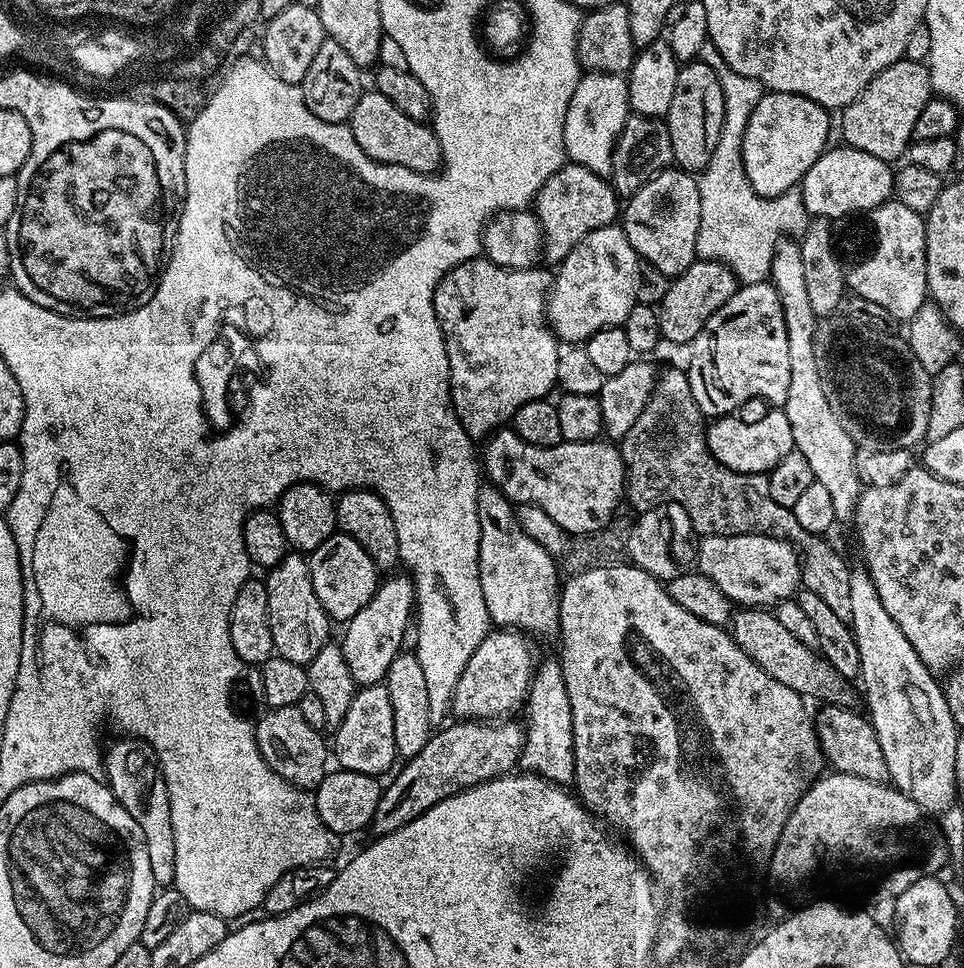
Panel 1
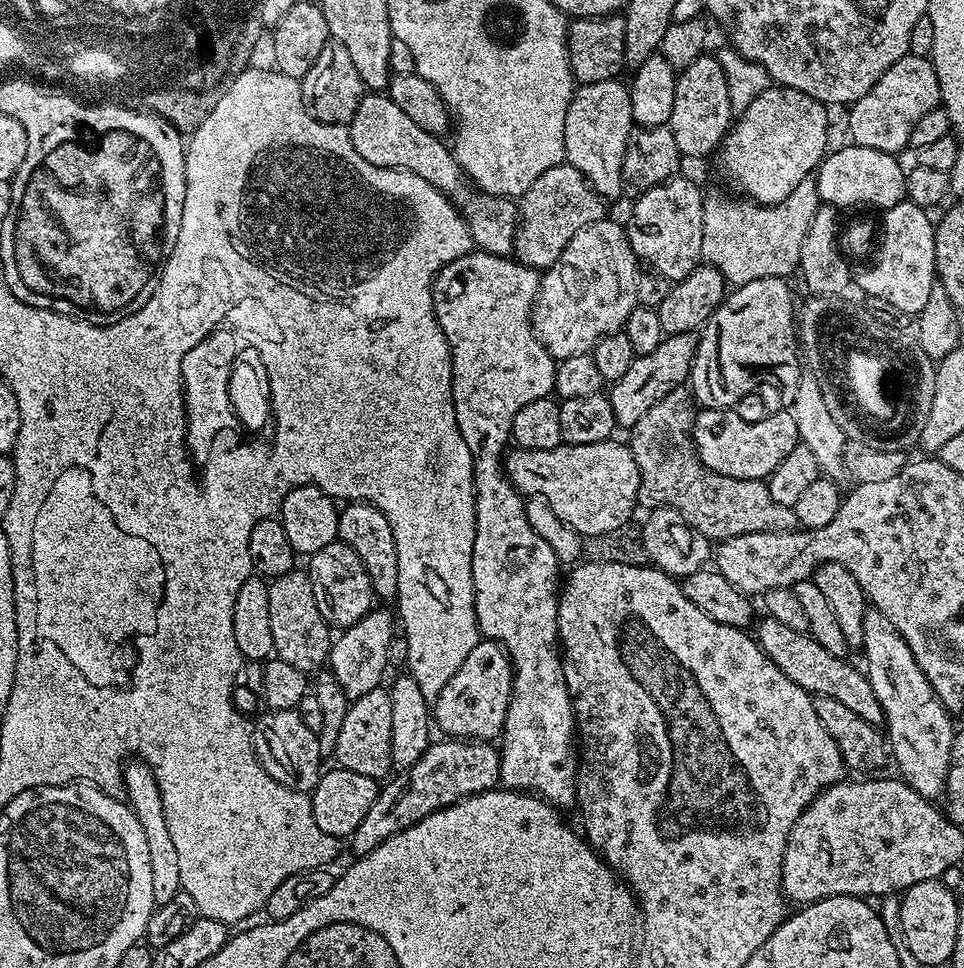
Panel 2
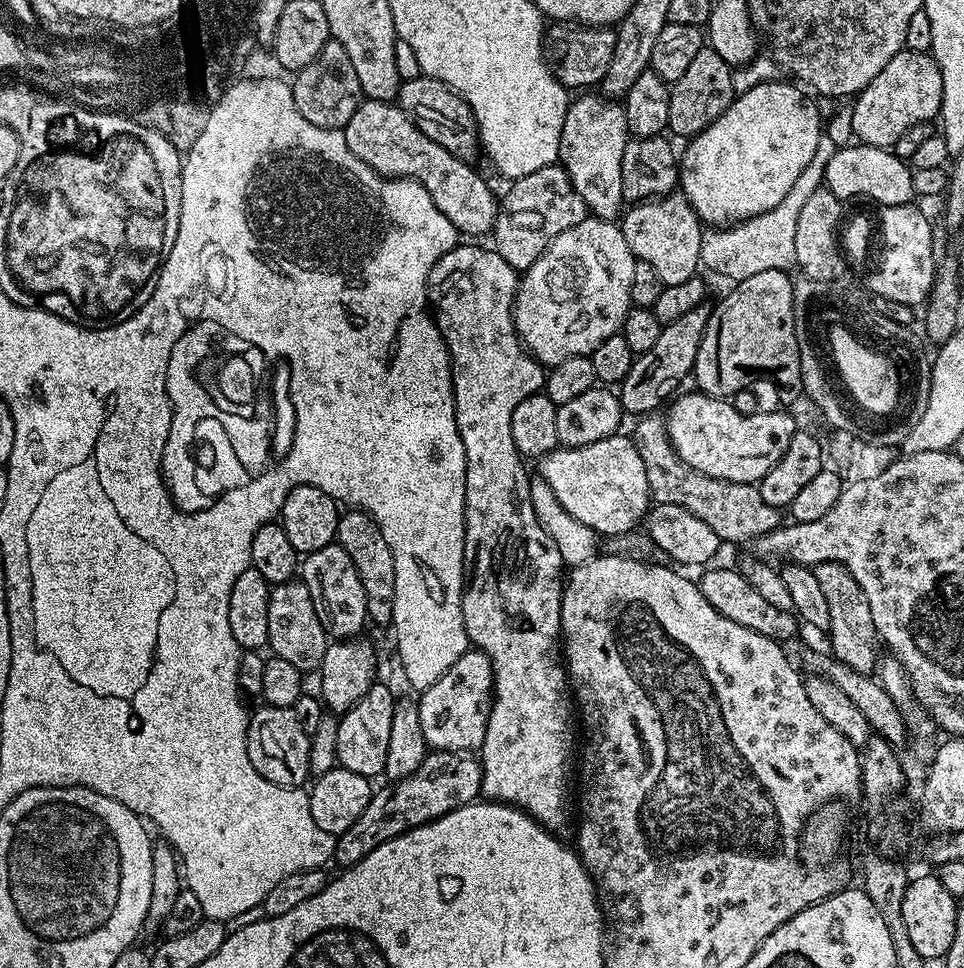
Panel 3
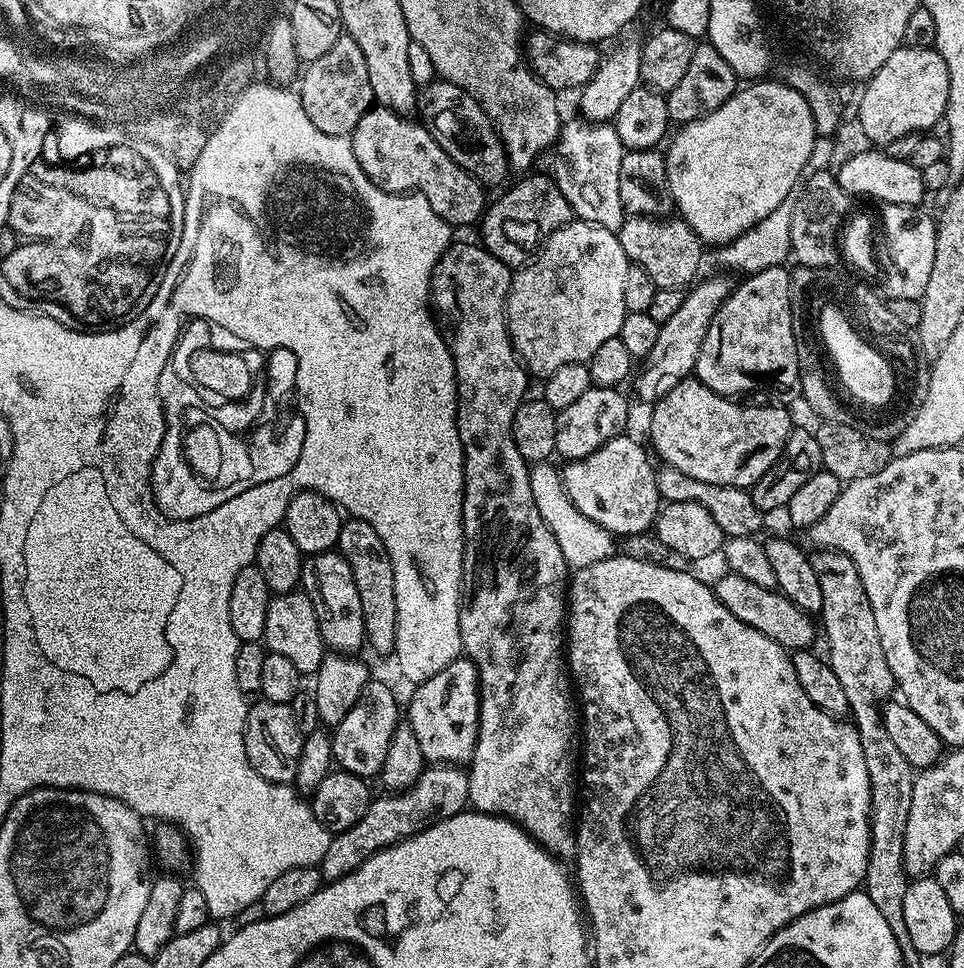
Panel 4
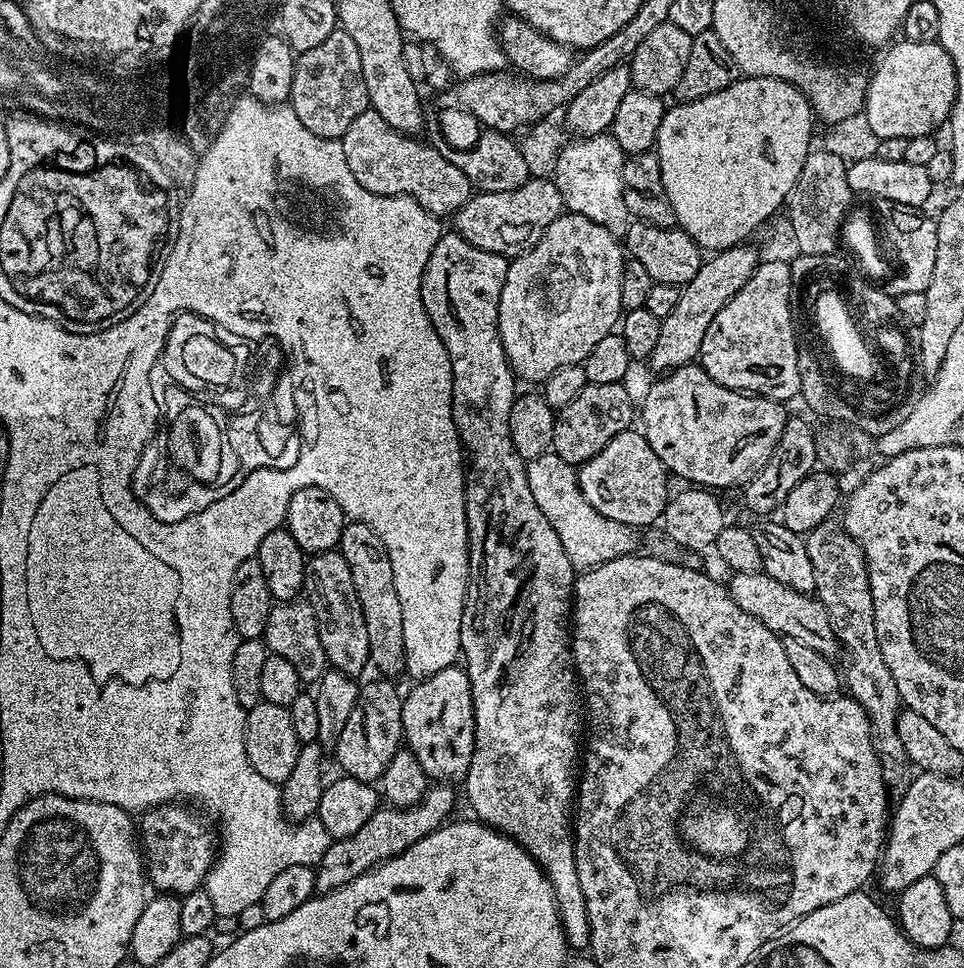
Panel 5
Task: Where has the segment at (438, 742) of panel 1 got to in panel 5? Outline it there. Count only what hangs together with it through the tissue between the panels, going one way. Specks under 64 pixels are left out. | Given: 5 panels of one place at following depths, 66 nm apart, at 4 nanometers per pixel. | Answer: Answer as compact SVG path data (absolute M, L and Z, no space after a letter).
M444 782L429 787L424 797L409 808L380 806L354 834L333 839L326 854L322 854L319 864L315 865L317 893L335 892L337 888L346 886L346 882L354 882L354 878L366 874L385 860L402 854L407 848L414 846L414 842L426 838L441 827L451 817L448 815L456 804L456 796L448 788L451 787Z

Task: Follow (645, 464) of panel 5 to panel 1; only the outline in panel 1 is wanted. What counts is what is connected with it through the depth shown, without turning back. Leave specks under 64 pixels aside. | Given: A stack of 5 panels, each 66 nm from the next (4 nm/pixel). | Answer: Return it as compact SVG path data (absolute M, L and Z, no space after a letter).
M497 430L487 437L488 444L482 448L482 472L488 475L487 483L493 488L500 489L506 499L513 505L528 504L532 508L546 510L562 530L579 538L588 535L589 532L597 532L609 527L613 523L612 515L616 512L620 500L626 496L626 477L624 475L624 455L620 453L615 443L605 442L603 439L587 440L581 444L569 444L561 442L552 448L534 446L526 442L511 430Z

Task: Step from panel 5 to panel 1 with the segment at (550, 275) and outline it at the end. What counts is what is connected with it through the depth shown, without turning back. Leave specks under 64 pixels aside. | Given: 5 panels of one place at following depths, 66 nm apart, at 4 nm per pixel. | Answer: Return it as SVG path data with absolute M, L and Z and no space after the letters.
M607 224L586 234L568 257L560 261L548 294L546 320L557 341L580 344L598 330L623 325L626 314L636 305L640 265L623 227Z

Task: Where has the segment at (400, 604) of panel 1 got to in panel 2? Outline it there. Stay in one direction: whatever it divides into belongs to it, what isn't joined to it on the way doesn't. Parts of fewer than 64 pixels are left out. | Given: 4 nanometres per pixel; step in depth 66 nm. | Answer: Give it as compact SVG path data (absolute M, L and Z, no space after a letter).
M374 608L354 626L343 629L329 649L328 670L350 700L369 693L383 683L381 680L388 664L392 634L396 631L393 613L389 612Z

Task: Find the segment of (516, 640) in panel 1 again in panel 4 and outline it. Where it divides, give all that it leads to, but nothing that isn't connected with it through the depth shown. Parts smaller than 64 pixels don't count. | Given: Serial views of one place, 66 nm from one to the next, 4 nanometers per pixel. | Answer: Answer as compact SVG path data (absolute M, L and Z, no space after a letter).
M461 658L450 662L438 674L434 674L426 682L415 685L412 701L406 704L406 723L414 730L418 738L418 746L422 746L422 754L429 765L455 764L464 766L471 761L476 749L476 739L480 733L480 675L473 660Z

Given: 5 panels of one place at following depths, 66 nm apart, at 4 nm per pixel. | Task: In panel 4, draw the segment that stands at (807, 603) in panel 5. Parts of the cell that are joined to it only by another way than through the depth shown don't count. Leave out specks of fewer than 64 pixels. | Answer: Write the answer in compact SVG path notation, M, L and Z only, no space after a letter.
M728 572L720 581L715 581L714 591L726 610L742 618L746 626L754 626L754 630L766 634L766 638L781 644L785 650L804 650L811 645L808 643L812 640L813 617L776 588L763 588L758 582L749 582L747 578Z

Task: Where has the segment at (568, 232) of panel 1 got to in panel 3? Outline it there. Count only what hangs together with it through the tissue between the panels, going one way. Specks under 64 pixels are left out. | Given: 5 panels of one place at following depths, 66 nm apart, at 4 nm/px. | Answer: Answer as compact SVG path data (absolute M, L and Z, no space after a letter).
M559 163L547 164L542 170L515 181L511 187L502 196L502 207L496 216L494 251L506 258L512 268L526 270L550 247L558 234L589 219L590 213Z

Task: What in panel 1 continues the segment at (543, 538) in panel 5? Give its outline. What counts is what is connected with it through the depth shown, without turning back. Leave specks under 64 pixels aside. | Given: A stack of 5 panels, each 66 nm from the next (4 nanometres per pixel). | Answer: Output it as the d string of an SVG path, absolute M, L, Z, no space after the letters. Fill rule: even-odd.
M487 258L466 260L460 263L457 268L450 268L436 281L436 293L432 301L436 317L440 323L440 329L444 335L444 345L448 355L448 387L452 389L452 405L456 411L456 417L462 422L466 434L473 438L487 438L493 432L503 429L511 421L512 416L526 402L543 400L549 395L551 388L557 387L556 375L558 374L558 354L561 345L556 339L556 333L546 323L546 305L548 294L554 279L553 273L547 267L537 266L535 268L503 268ZM484 486L477 491L476 494L476 513L478 514L478 526L480 527L480 549L478 550L478 570L480 571L480 581L482 582L482 598L486 602L486 610L488 611L488 619L493 625L499 626L504 630L515 630L525 634L531 634L533 637L544 636L547 632L555 633L560 626L560 588L558 580L556 584L556 568L558 572L557 561L550 553L544 549L543 543L539 539L536 540L520 525L520 520L516 517L517 509L512 501L505 498L501 494L500 489L491 486ZM559 659L539 661L532 684L528 688L526 703L523 705L524 745L520 751L519 767L551 780L553 784L568 786L576 775L574 758L574 730L570 714L570 694L566 694L564 675L560 673Z

